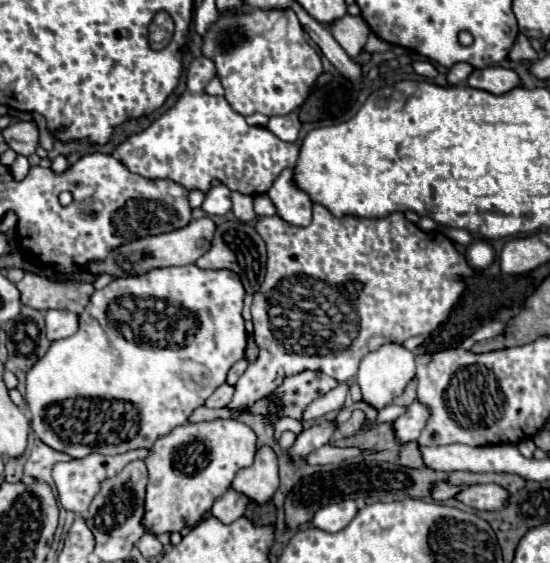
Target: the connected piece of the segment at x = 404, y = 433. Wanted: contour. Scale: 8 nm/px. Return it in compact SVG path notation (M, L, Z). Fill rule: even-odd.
M415 401L413 405L409 405L409 411L403 413L399 419L395 419L391 423L393 431L395 431L395 439L401 443L409 443L409 441L417 441L419 433L423 431L423 425L427 421L429 413L425 405L419 405L419 401Z

